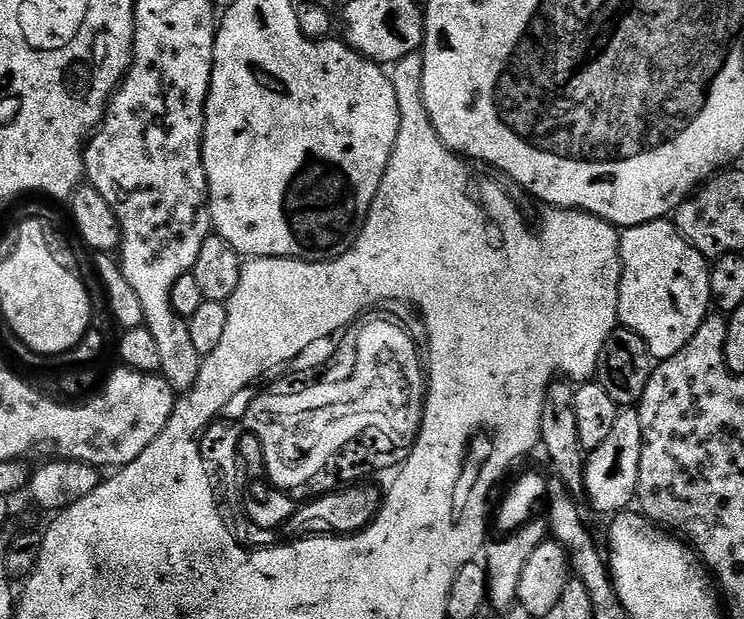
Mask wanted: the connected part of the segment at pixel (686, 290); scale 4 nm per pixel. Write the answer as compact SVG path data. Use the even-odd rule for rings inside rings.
M671 219L652 220L648 224L639 224L620 232L620 293L618 294L618 320L638 338L642 338L648 347L653 361L668 360L702 326L702 322L710 314L713 307L710 294L709 261L694 246L690 246L680 235L679 228Z

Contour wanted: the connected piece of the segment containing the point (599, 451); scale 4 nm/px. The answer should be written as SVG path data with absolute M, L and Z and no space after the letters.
M628 406L617 411L614 430L602 446L587 453L584 466L584 491L589 500L600 512L619 514L633 507L638 486L638 470L642 462L642 422L635 407Z

